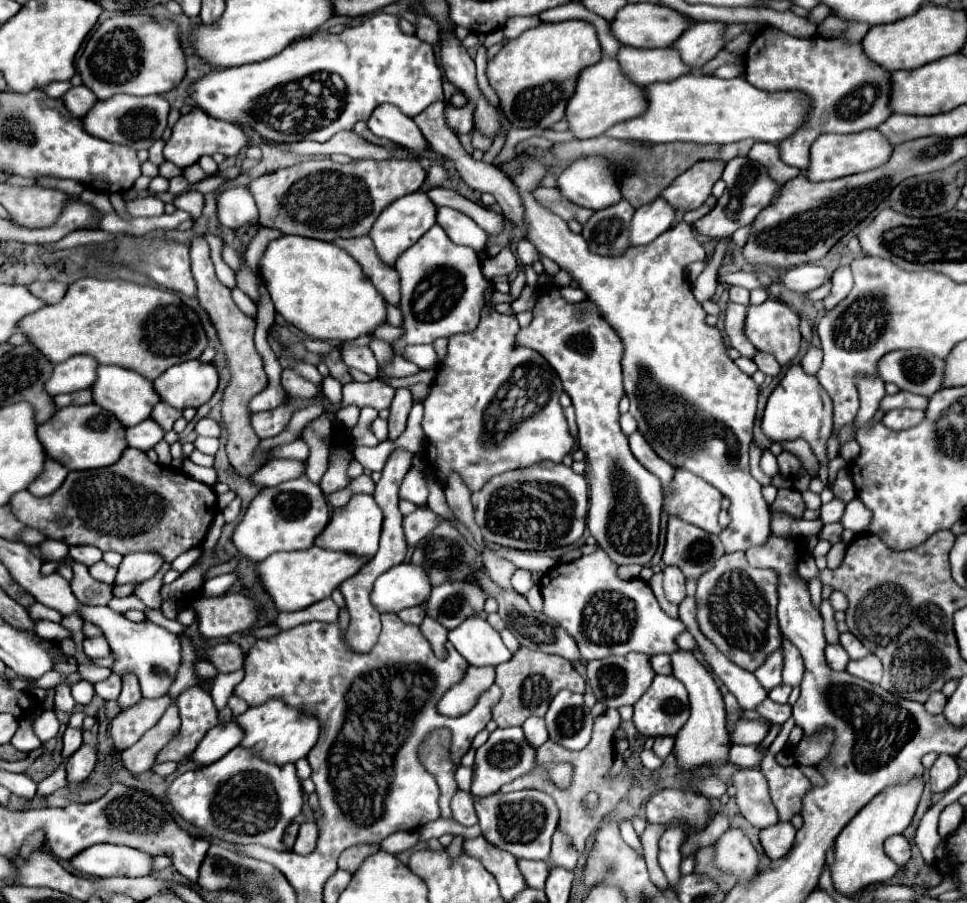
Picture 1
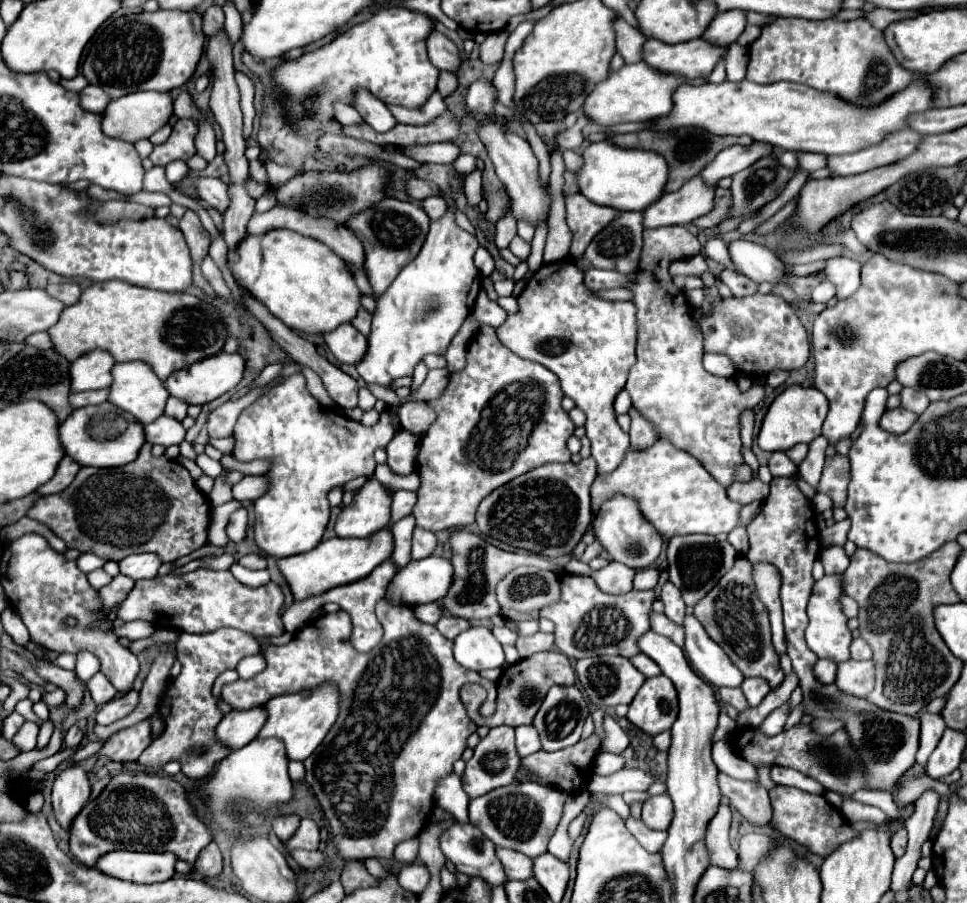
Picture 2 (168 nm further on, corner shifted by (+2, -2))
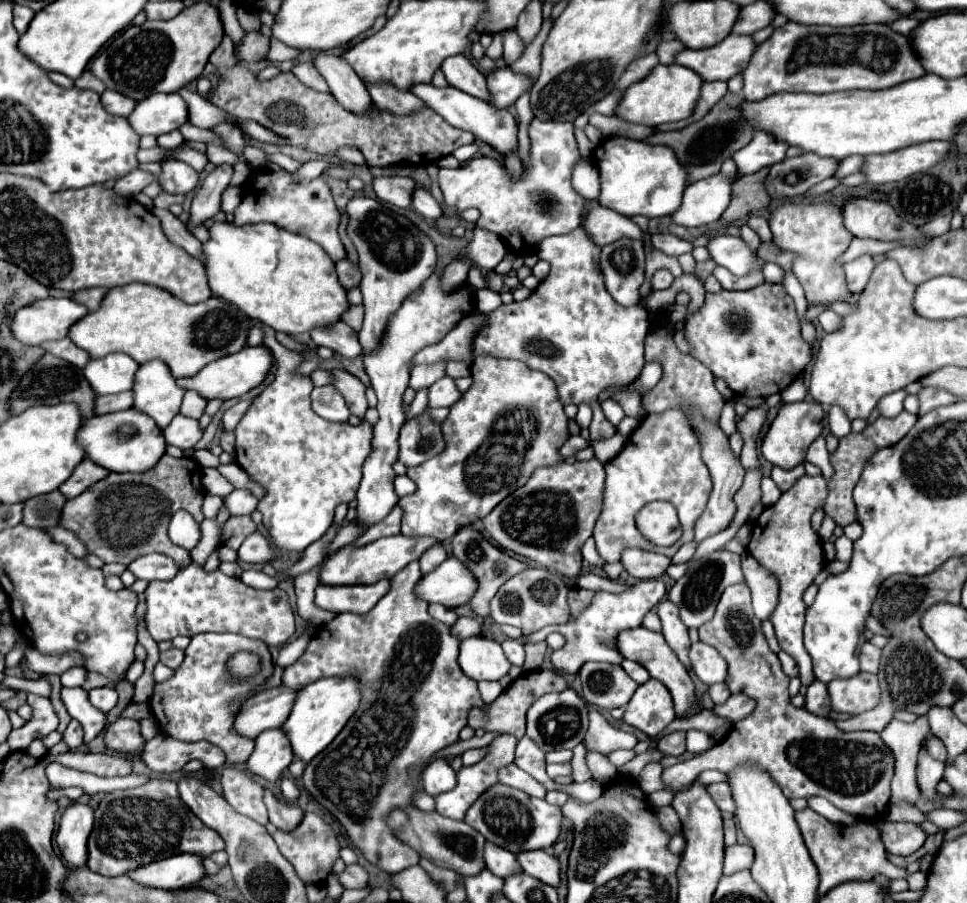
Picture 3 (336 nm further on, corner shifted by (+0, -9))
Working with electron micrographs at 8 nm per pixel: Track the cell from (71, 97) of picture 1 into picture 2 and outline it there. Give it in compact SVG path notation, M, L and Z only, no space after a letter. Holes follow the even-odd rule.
M87 86L81 92L81 108L89 110L89 112L103 112L109 102L111 102L111 98L109 98L109 94L105 94L101 90L101 86Z

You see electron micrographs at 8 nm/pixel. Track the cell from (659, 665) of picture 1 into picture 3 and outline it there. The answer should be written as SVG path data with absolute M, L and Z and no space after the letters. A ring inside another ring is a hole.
M625 659L621 665L623 665L623 669L625 669L625 671L627 671L627 673L629 673L629 675L635 679L635 681L639 681L639 685L651 679L651 675L647 673L647 669L645 669L643 665L635 663L635 661L629 661L629 659Z

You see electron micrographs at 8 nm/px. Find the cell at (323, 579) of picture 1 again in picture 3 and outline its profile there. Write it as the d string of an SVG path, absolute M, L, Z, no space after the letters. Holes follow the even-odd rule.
M393 535L393 537L383 537L377 539L369 545L355 547L355 545L345 545L343 549L333 551L321 565L319 569L319 583L325 585L373 585L375 581L381 579L391 579L397 571L401 571L407 563L415 561L421 557L421 553L437 543L431 537L405 537L405 535Z

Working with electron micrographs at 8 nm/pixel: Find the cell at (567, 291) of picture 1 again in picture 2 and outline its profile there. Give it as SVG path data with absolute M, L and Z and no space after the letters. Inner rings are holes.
M626 288L600 290L594 292L594 294L599 298L605 298L607 300L613 300L613 301L617 301L617 300L628 301L628 300L632 300L633 298L632 293Z

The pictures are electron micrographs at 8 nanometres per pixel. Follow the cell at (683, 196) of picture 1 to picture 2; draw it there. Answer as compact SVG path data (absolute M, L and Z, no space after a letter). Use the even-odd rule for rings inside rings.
M753 142L751 146L729 146L721 150L721 154L717 154L715 162L709 164L701 172L701 176L705 178L705 182L715 186L721 178L733 176L737 174L737 170L745 170L749 164L771 154L773 154L773 146L761 142Z

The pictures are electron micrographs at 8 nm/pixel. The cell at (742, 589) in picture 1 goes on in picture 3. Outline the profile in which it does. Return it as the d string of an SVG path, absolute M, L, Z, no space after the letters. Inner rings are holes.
M735 583L725 589L717 603L715 617L707 621L707 625L701 625L699 639L715 647L727 661L729 675L725 683L731 693L747 693L757 701L757 707L749 717L737 721L731 733L715 747L665 769L661 779L667 787L679 791L683 785L691 785L705 769L729 773L743 765L755 765L763 767L787 797L819 795L835 807L867 821L877 821L885 815L893 779L893 755L889 747L875 731L847 733L837 729L831 719L791 705L787 691L789 679L781 665L771 665L773 661L777 663L779 657L773 655L767 645L761 621L751 609L751 595L745 583Z

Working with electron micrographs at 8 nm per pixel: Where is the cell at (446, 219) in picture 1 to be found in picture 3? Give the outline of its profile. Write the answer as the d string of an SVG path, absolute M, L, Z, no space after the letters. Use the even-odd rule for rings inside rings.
M419 187L413 193L413 205L411 205L411 209L415 209L425 219L433 219L433 221L437 221L443 215L441 205L437 203L437 199L427 189L419 189Z

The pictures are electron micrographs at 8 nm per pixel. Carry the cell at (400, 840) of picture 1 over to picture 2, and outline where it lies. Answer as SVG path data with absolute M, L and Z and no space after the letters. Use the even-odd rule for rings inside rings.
M369 858L365 860L365 868L371 876L375 876L376 879L381 879L386 875L386 869L381 865L377 858Z

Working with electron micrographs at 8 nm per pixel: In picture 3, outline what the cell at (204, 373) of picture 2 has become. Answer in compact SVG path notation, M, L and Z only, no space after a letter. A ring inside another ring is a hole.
M259 345L259 347L243 347L239 353L231 355L231 357L223 357L219 361L211 361L207 363L195 377L187 377L187 379L177 379L177 385L181 389L195 389L197 393L203 393L203 397L207 397L207 401L211 399L233 399L233 397L241 397L247 391L251 391L253 387L257 387L265 375L269 373L273 363L273 355L267 347Z

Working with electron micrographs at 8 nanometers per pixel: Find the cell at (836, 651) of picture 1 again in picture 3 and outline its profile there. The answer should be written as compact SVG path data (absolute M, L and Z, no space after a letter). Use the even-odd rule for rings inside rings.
M815 679L809 687L807 687L807 693L805 693L805 709L815 713L815 715L821 715L821 717L827 717L829 711L831 711L831 701L827 697L827 683Z

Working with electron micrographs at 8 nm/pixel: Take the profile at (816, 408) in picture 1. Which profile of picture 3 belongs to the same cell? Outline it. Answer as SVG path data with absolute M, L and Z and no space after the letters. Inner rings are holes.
M799 401L799 403L783 403L777 417L773 419L763 443L761 443L761 453L763 457L779 465L783 469L793 469L795 465L803 463L805 453L809 445L825 431L825 411L817 401Z

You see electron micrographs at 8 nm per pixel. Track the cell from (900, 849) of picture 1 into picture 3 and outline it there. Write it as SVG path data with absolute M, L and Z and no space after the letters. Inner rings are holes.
M885 823L883 845L891 855L911 855L915 853L927 835L915 823Z

